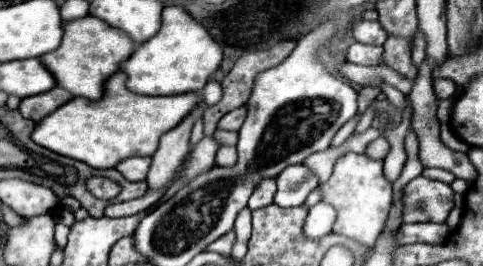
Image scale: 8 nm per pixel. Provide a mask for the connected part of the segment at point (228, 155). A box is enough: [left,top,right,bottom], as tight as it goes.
[216,147,238,167]

